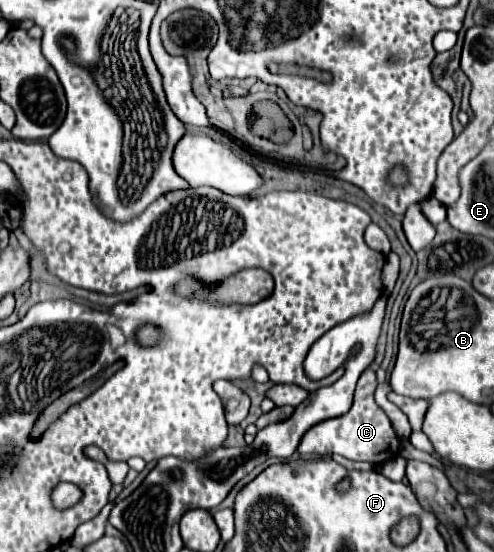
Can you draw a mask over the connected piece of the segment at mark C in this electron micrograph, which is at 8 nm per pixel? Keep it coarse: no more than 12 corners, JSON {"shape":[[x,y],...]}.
{"shape":[[376,372],[354,406],[312,426],[300,454],[384,464],[400,440],[374,400]]}

